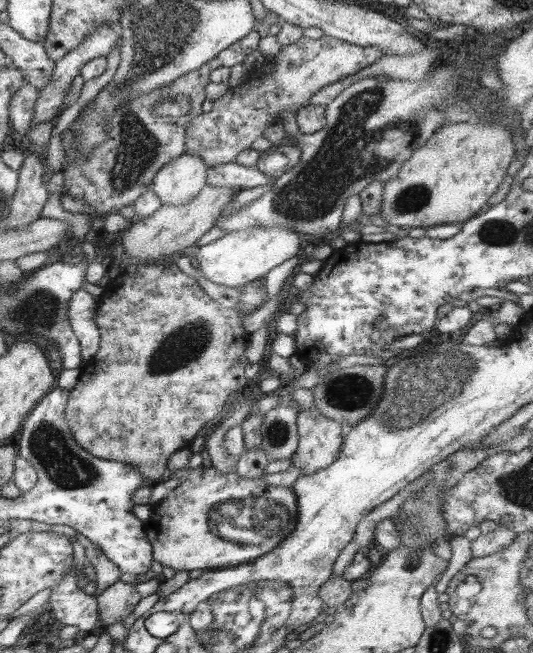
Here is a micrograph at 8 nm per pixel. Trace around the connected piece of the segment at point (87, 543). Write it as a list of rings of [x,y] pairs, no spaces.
[[[78,534],[75,537],[78,539],[77,542],[86,549],[87,562],[90,562],[95,568],[97,588],[92,596],[96,598],[108,586],[120,581],[120,568],[83,534]]]

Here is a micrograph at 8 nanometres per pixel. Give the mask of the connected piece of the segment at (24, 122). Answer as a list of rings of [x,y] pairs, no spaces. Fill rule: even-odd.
[[[26,82],[12,98],[10,98],[10,112],[8,112],[13,132],[20,132],[26,139],[32,126],[34,106],[38,100],[38,89]]]

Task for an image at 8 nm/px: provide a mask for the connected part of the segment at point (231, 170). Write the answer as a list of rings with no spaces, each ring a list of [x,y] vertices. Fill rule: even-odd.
[[[236,162],[219,164],[208,167],[206,182],[214,187],[232,186],[240,189],[256,188],[266,186],[270,182],[275,182],[277,177],[261,173],[254,167],[246,167]]]

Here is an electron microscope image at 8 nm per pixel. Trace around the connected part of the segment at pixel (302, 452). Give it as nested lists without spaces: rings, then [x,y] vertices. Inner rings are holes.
[[[312,406],[309,410],[298,412],[296,417],[296,430],[298,433],[298,448],[290,458],[292,465],[302,469],[302,475],[314,473],[320,469],[326,468],[340,453],[342,441],[344,441],[344,433],[348,431],[348,427],[338,424],[335,420],[330,420],[326,416],[320,414],[316,406]]]

